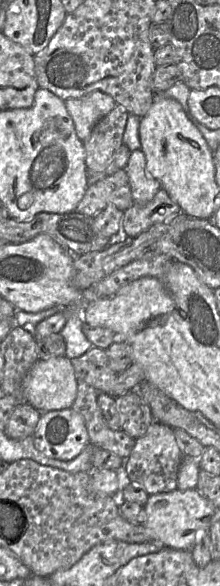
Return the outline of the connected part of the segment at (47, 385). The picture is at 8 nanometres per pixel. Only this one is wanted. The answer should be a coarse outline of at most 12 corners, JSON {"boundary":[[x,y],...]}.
{"boundary":[[67,356],[39,359],[23,380],[40,412],[71,408],[76,375]]}

